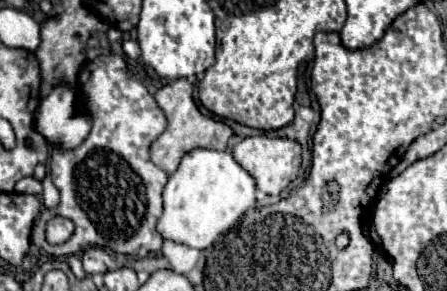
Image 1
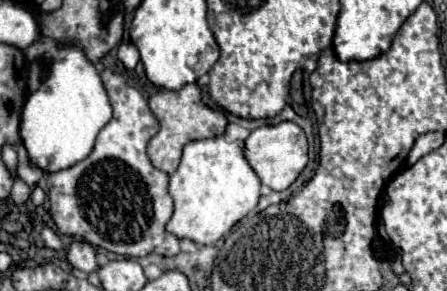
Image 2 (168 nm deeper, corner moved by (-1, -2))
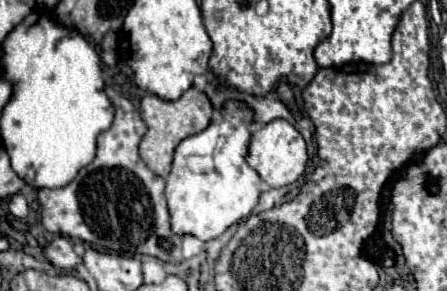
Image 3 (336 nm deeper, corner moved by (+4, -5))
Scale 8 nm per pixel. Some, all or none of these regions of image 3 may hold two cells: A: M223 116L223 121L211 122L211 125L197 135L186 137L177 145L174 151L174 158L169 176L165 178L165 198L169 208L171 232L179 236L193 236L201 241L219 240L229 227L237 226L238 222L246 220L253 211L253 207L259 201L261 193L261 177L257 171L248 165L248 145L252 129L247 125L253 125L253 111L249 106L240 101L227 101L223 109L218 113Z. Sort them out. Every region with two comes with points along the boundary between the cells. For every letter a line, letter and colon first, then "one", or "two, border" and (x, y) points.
A: one

